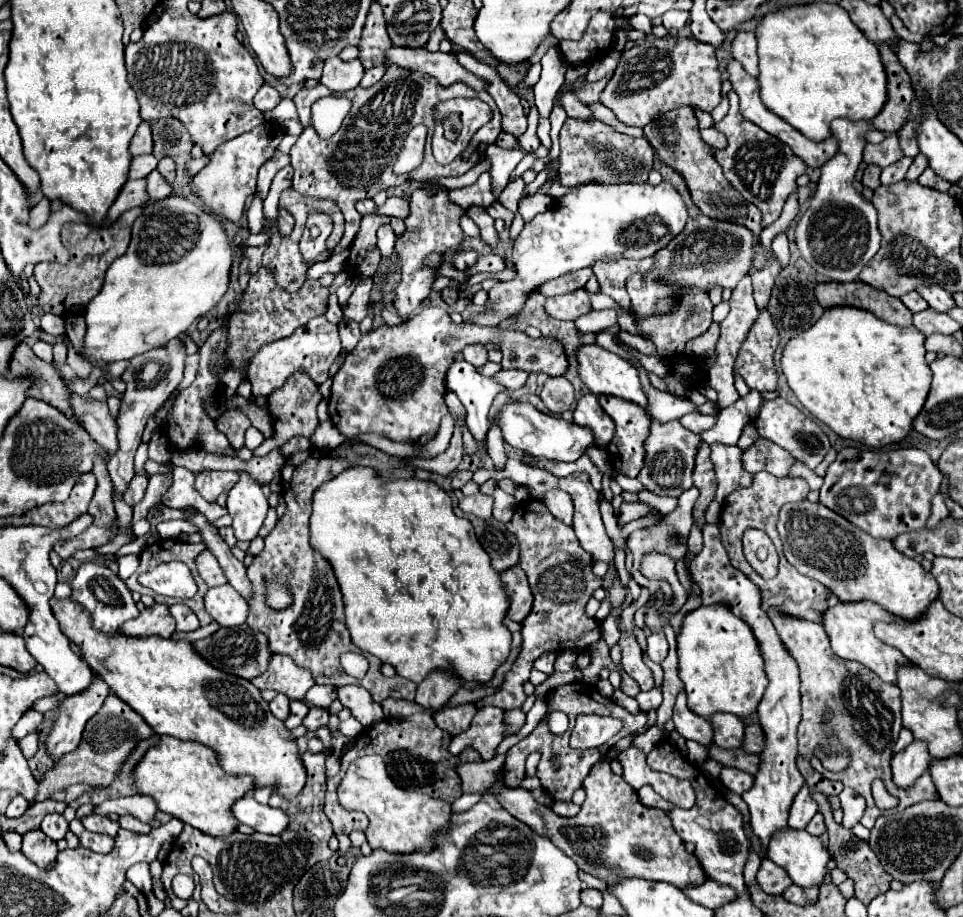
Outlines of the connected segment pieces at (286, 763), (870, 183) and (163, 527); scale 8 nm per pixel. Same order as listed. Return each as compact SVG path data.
M52 597L50 607L62 633L74 645L80 647L82 659L90 665L92 673L96 673L124 703L128 703L136 713L140 713L158 735L204 743L220 753L220 765L224 771L234 775L252 775L258 787L278 787L278 793L286 799L292 799L300 793L306 781L306 769L300 761L296 741L288 739L290 731L284 729L284 723L270 713L268 703L262 699L260 691L250 681L214 669L188 641L164 639L158 635L126 637L118 631L98 633L98 629L94 629L92 625L90 613L80 603L72 601L72 597L62 601Z
M868 165L866 171L864 171L864 177L862 177L862 185L874 191L880 185L880 167Z
M180 519L159 523L157 525L157 531L161 536L161 539L176 539L181 533L200 533L199 528L188 521Z

